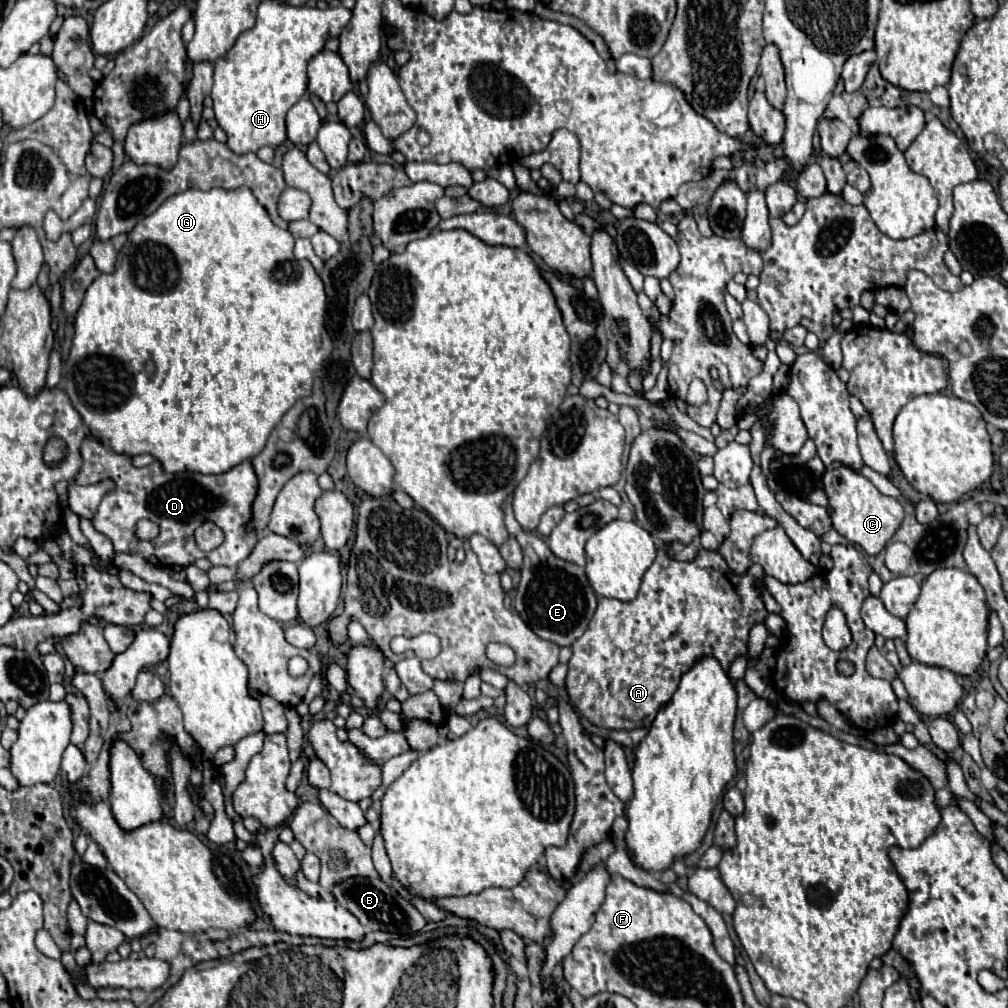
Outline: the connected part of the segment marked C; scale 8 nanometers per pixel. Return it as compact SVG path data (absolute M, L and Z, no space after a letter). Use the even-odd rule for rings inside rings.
M837 468L823 474L825 492L829 496L829 516L833 528L851 544L861 546L869 556L877 556L903 522L903 504L897 498L881 494L871 480L853 472L851 468Z

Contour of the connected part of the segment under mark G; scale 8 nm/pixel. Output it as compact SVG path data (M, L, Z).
M243 186L239 190L213 188L209 192L187 190L167 198L153 214L143 218L129 234L127 244L121 248L113 274L101 274L85 294L85 300L75 316L75 336L67 358L67 384L65 392L73 408L81 414L91 434L117 454L155 456L165 472L199 472L199 474L223 474L239 462L251 460L265 448L267 436L281 422L283 414L303 396L311 394L311 386L317 370L333 350L331 336L325 330L327 296L323 282L309 260L295 260L295 238L275 226L267 210L257 202L253 192Z

